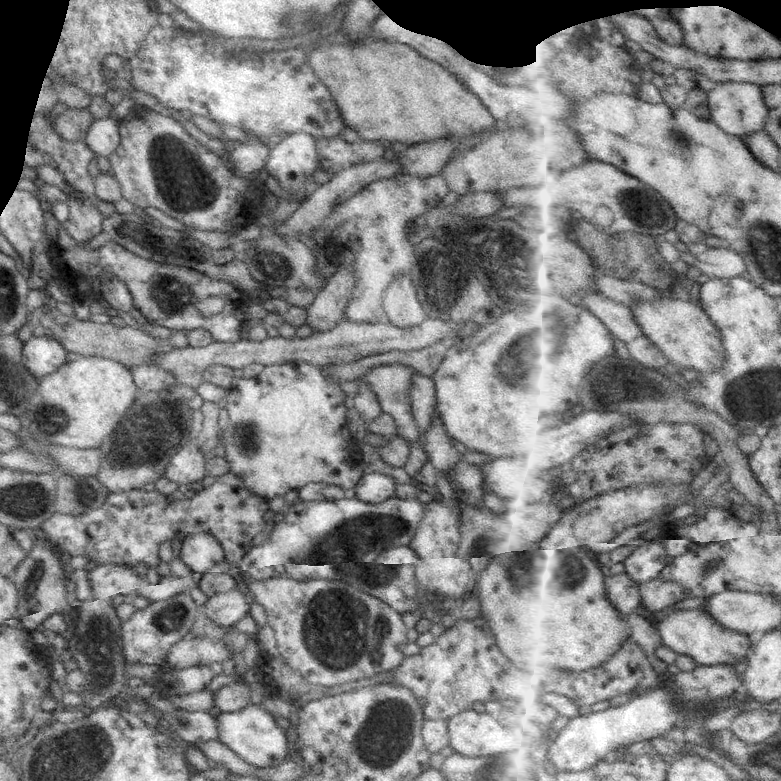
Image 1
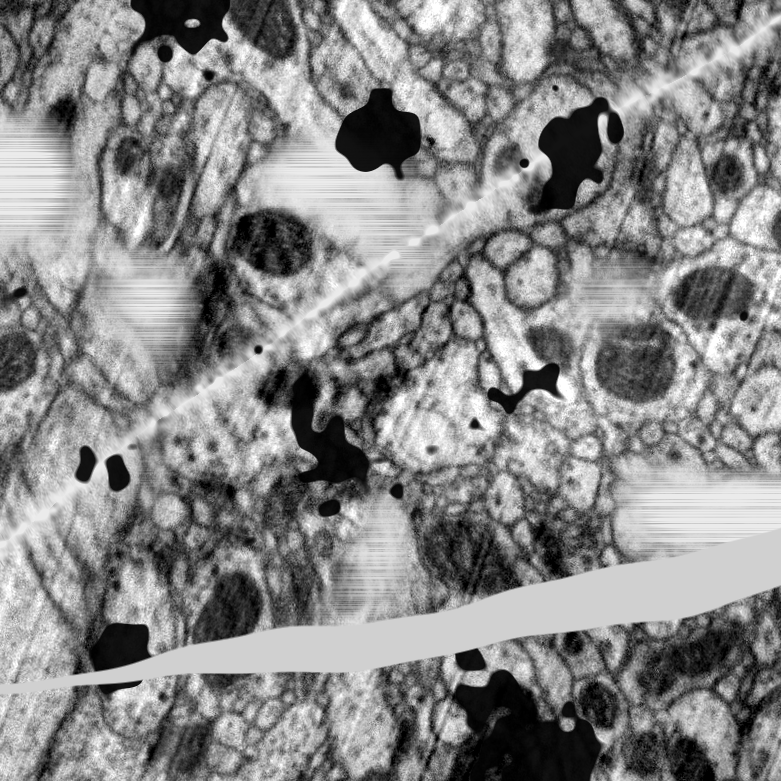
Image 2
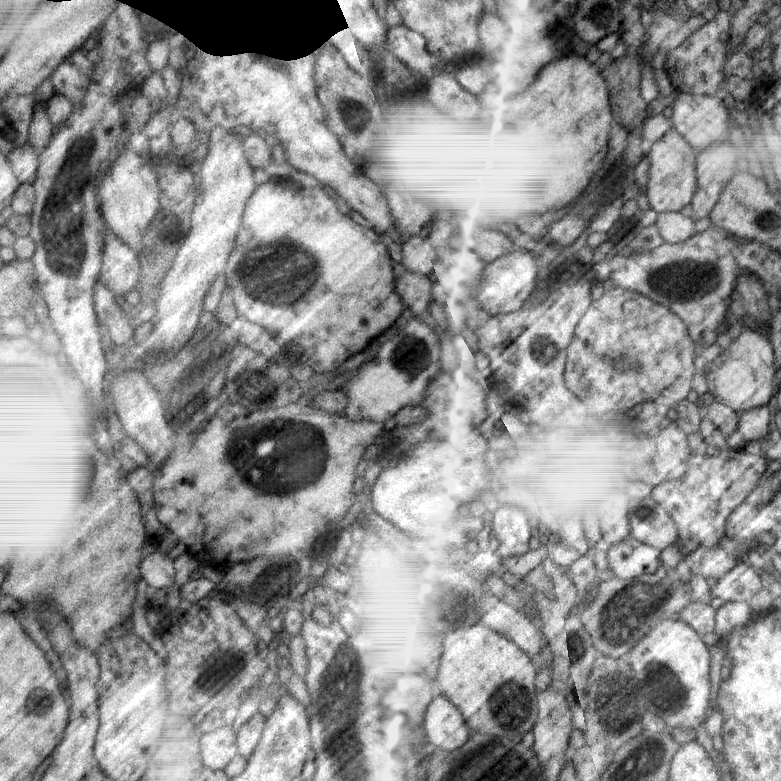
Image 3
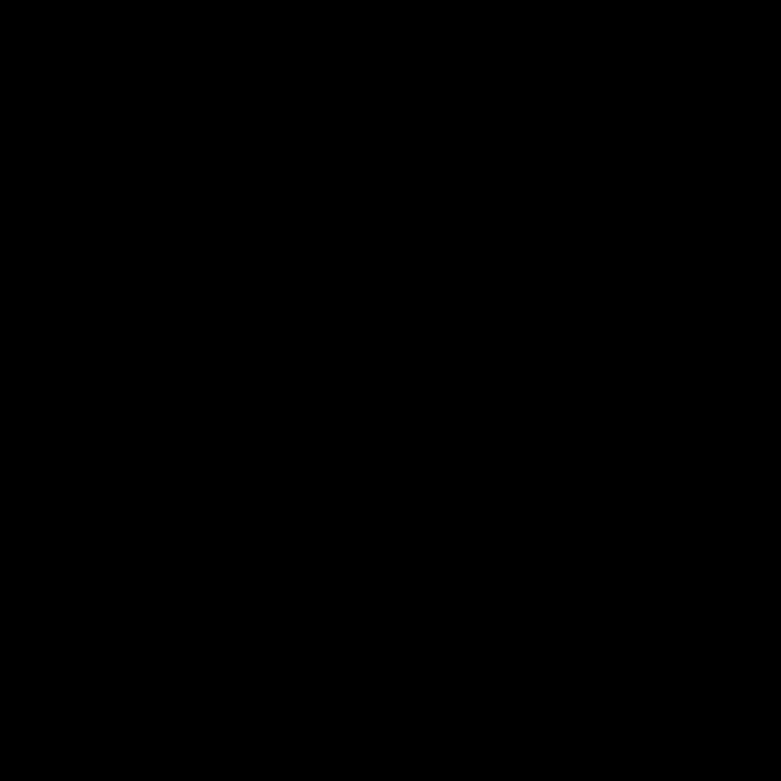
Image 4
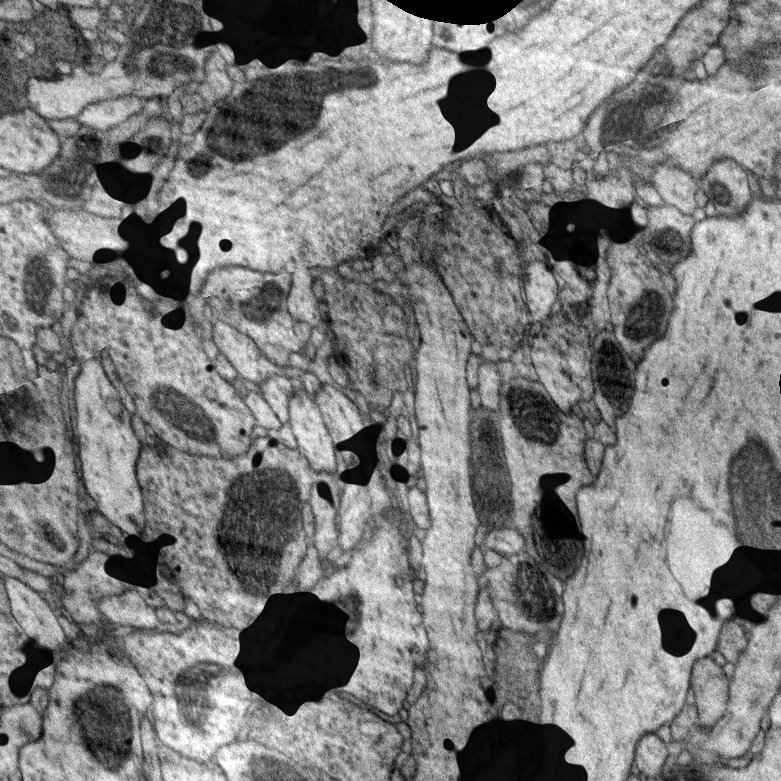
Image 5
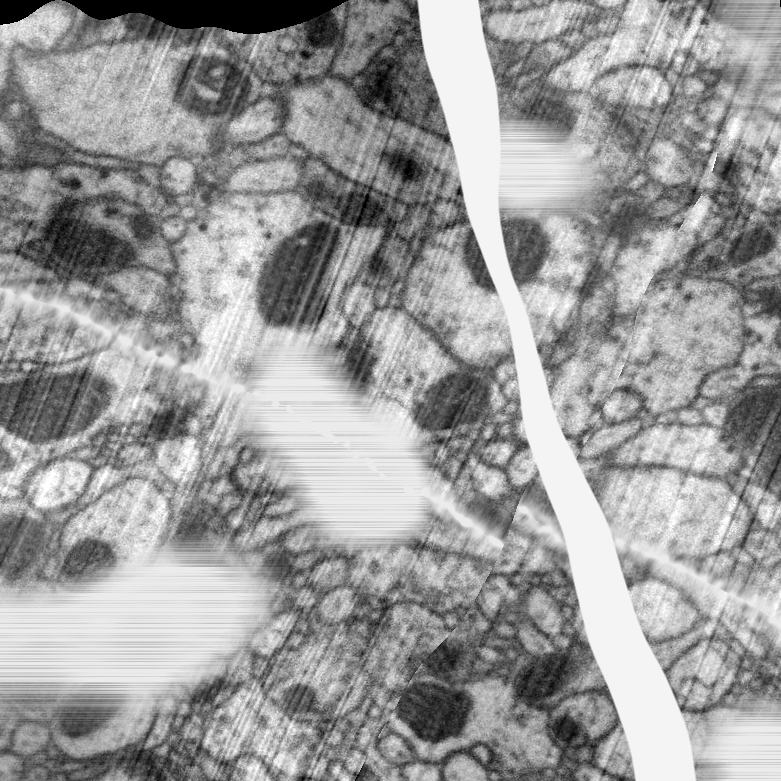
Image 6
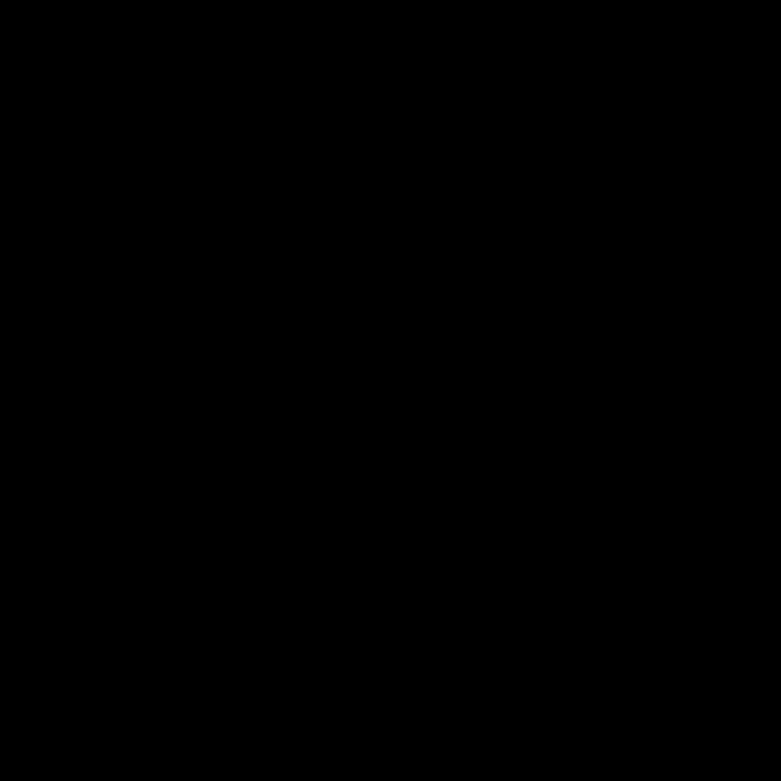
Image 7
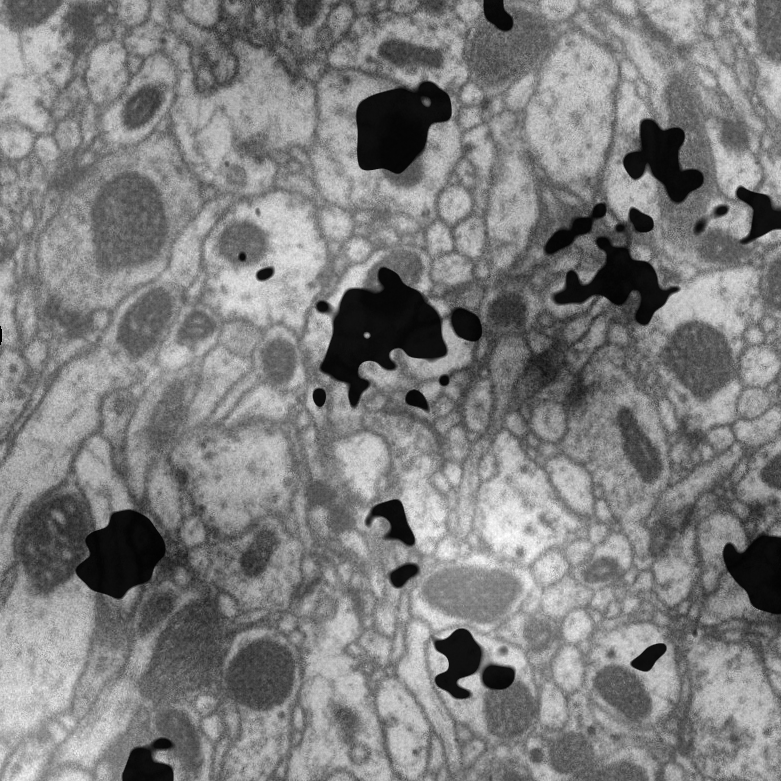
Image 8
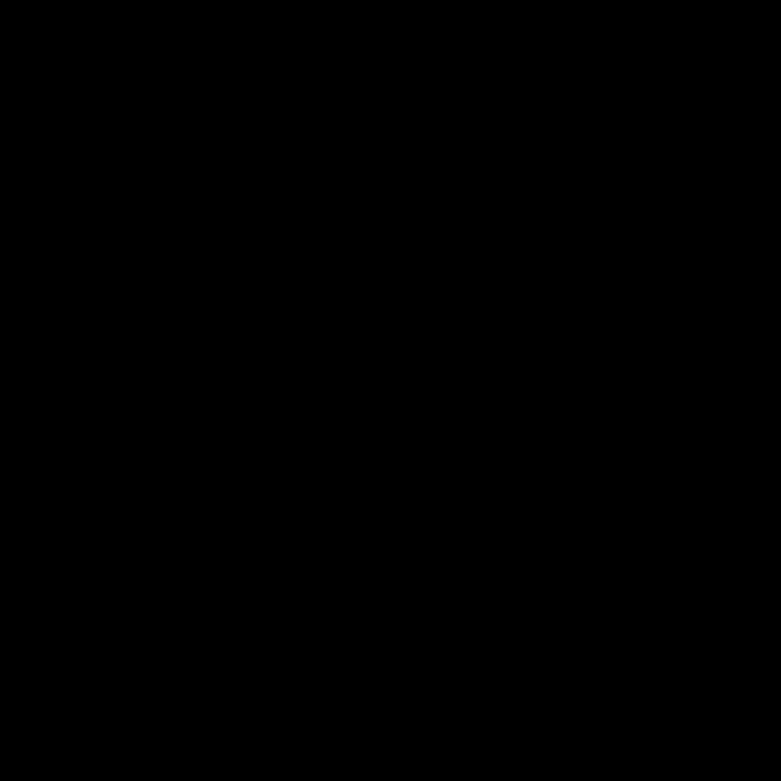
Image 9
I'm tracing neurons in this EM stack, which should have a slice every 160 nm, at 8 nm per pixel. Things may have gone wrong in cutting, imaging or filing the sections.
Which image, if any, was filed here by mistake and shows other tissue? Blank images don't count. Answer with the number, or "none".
5

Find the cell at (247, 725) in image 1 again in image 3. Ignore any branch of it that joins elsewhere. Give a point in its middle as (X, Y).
(742, 377)

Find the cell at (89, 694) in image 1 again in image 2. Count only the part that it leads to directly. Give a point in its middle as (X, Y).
(657, 671)

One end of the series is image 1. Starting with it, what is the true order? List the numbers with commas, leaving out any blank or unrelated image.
1, 2, 3, 6, 8

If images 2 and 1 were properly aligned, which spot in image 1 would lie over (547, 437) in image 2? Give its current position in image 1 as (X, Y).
(248, 525)

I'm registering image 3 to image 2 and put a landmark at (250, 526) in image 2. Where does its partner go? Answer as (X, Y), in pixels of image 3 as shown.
(253, 596)

